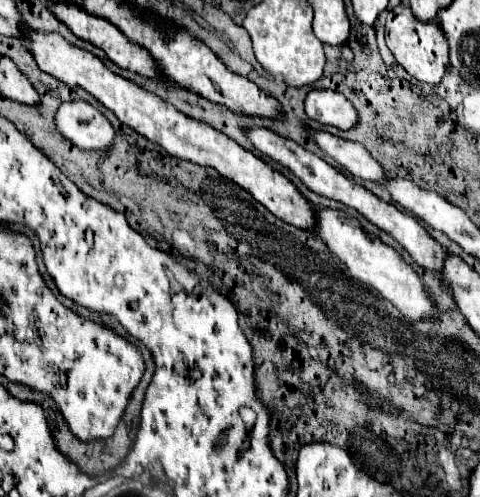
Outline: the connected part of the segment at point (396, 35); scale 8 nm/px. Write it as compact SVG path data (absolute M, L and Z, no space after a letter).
M399 3L395 9L389 11L385 23L385 41L391 53L395 55L397 63L405 67L409 75L413 75L421 83L435 85L441 81L445 71L449 69L449 55L447 55L447 39L437 21L421 23L413 17L411 9L405 3Z

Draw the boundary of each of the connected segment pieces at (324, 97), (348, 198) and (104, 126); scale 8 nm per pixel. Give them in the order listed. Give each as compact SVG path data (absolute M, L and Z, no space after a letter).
M331 89L309 91L305 99L305 113L309 119L315 119L323 125L333 125L343 131L351 129L357 123L357 113L351 101Z
M251 127L247 131L243 131L243 135L253 143L253 147L257 151L261 151L263 155L271 157L273 161L277 161L279 165L287 167L293 175L297 175L311 191L327 197L327 199L335 199L335 201L341 201L345 203L347 207L359 211L363 217L367 217L375 227L379 227L381 231L389 233L413 259L415 263L419 263L421 267L427 267L427 269L433 269L433 271L441 271L441 263L443 263L443 253L445 249L411 217L411 215L405 215L401 213L395 205L391 203L385 203L381 201L377 195L373 195L371 191L367 191L365 187L357 185L351 177L343 175L339 169L331 167L329 163L325 163L323 159L319 159L317 155L305 151L301 145L297 145L295 141L289 141L265 127Z
M65 101L55 113L55 129L81 149L107 149L113 127L107 117L87 101Z

